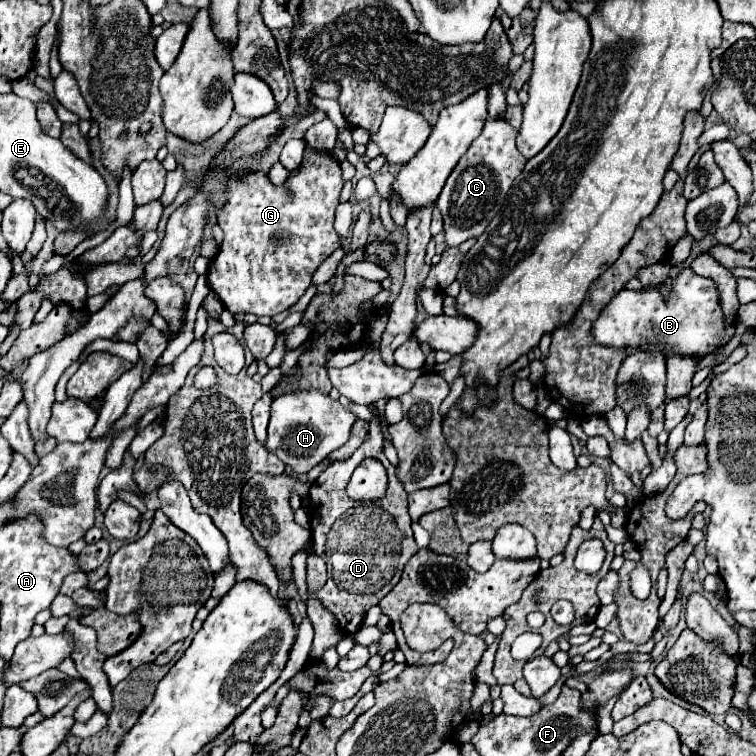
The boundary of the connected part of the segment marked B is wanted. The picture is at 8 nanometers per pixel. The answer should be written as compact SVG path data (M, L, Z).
M682 269L680 275L674 279L672 283L672 293L670 293L670 299L668 303L662 299L658 287L648 287L646 291L628 291L624 289L622 293L618 293L612 303L602 311L602 315L596 319L594 323L594 337L598 339L598 343L606 343L606 345L614 345L614 347L622 347L622 345L628 345L628 347L636 347L640 345L642 349L662 349L664 353L668 349L672 351L686 351L686 355L708 355L716 349L720 337L724 335L724 313L720 309L720 303L718 303L718 291L714 287L714 283L706 277L700 277L696 275L692 269Z

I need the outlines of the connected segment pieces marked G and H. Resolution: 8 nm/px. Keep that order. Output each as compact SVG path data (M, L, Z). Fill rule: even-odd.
M306 149L300 173L286 179L284 185L276 187L268 175L254 171L228 179L226 203L216 209L218 225L224 231L224 241L218 255L208 265L208 285L232 313L254 313L274 317L290 309L308 289L308 271L316 271L318 265L340 247L340 235L334 231L334 211L340 203L344 179L338 161L330 159L328 153Z
M312 389L284 393L272 401L266 449L274 453L284 465L292 467L296 475L302 475L314 469L328 453L348 441L354 421L356 415L350 409L346 409L340 401L332 401L320 391Z

